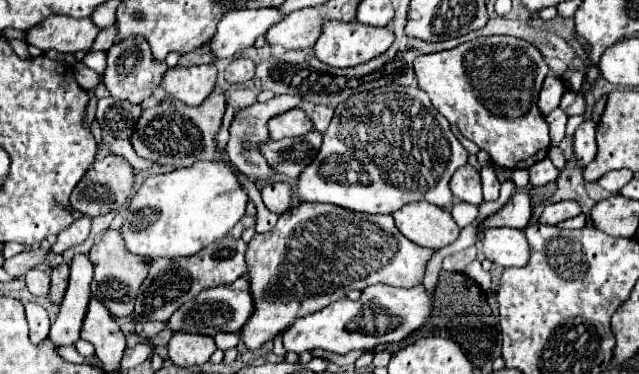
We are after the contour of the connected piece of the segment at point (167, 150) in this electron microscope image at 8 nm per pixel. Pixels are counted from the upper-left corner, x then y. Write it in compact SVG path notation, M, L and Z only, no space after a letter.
M212 91L210 97L198 107L184 105L184 103L180 103L176 99L164 99L160 105L142 111L138 123L134 125L130 141L132 141L134 151L140 157L150 159L150 161L154 161L158 165L170 165L172 169L190 167L196 161L220 161L220 163L226 163L236 173L238 181L246 187L248 199L256 205L258 201L262 201L256 183L246 179L246 175L242 175L240 171L236 171L232 167L232 163L226 159L224 151L216 143L216 133L220 131L224 107L226 107L226 97L222 93L216 93L216 91Z

